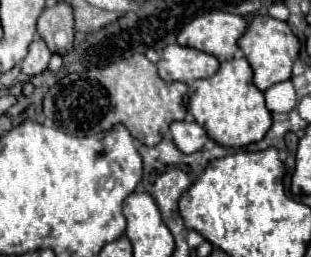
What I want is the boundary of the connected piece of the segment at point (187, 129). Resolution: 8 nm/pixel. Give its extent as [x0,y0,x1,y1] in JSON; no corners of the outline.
[171,121,209,153]

